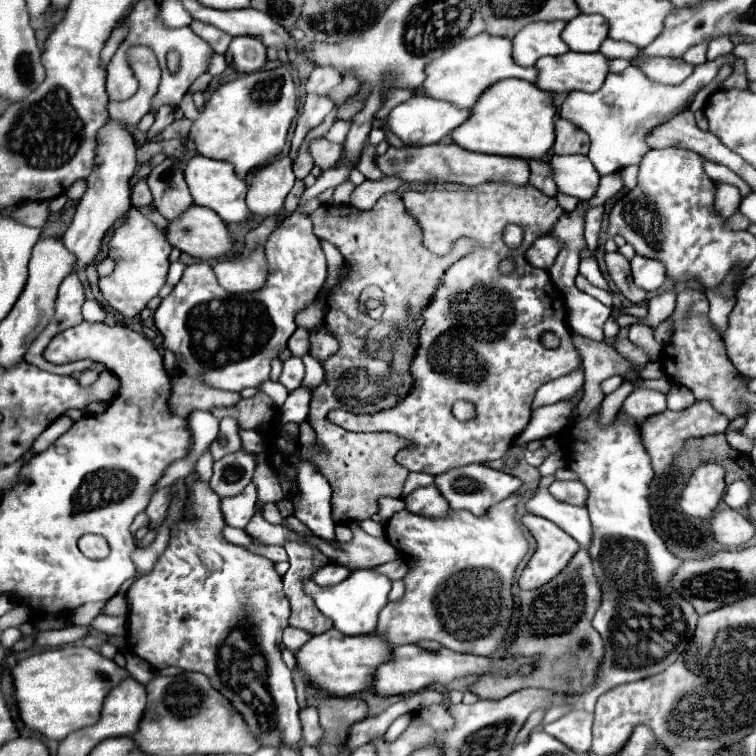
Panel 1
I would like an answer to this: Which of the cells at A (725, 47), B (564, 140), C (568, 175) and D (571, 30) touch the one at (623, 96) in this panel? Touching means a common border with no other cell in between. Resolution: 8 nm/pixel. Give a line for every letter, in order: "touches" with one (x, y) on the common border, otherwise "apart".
A: touches (720, 56)
B: touches (579, 127)
C: touches (594, 165)
D: apart

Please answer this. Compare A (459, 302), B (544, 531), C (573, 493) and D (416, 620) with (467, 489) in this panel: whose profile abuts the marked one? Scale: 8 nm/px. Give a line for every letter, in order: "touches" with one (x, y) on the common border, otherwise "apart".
A: touches (461, 465)
B: apart
C: apart
D: touches (482, 512)

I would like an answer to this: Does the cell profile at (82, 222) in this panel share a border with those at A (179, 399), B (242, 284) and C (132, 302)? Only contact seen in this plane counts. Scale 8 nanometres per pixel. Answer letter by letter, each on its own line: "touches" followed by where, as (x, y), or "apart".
A: apart
B: apart
C: touches (120, 220)

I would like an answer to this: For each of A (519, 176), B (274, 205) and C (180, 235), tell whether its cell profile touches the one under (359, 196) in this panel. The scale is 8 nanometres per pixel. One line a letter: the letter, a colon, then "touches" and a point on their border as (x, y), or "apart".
A: touches (395, 176)
B: apart
C: apart

